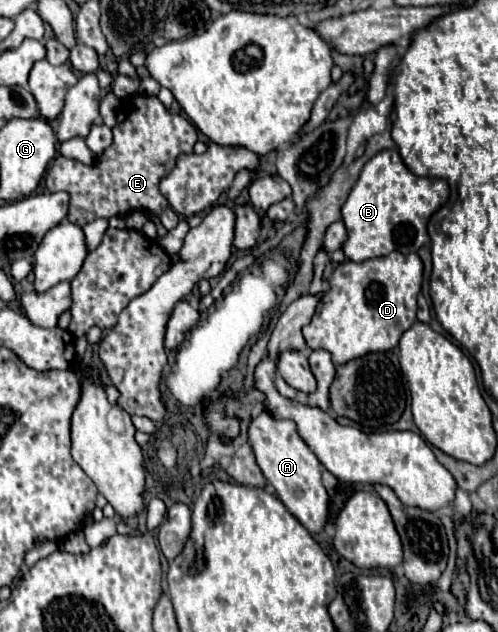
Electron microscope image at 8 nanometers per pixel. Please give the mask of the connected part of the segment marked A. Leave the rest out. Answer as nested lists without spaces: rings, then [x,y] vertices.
[[[262,410],[260,416],[252,418],[248,438],[254,448],[256,462],[262,474],[276,488],[278,498],[284,502],[290,514],[310,534],[322,532],[326,526],[326,518],[328,518],[328,492],[322,486],[320,462],[318,458],[314,458],[314,452],[306,446],[306,442],[298,438],[298,432],[294,430],[294,422],[276,420],[270,414],[266,414],[266,410]]]

